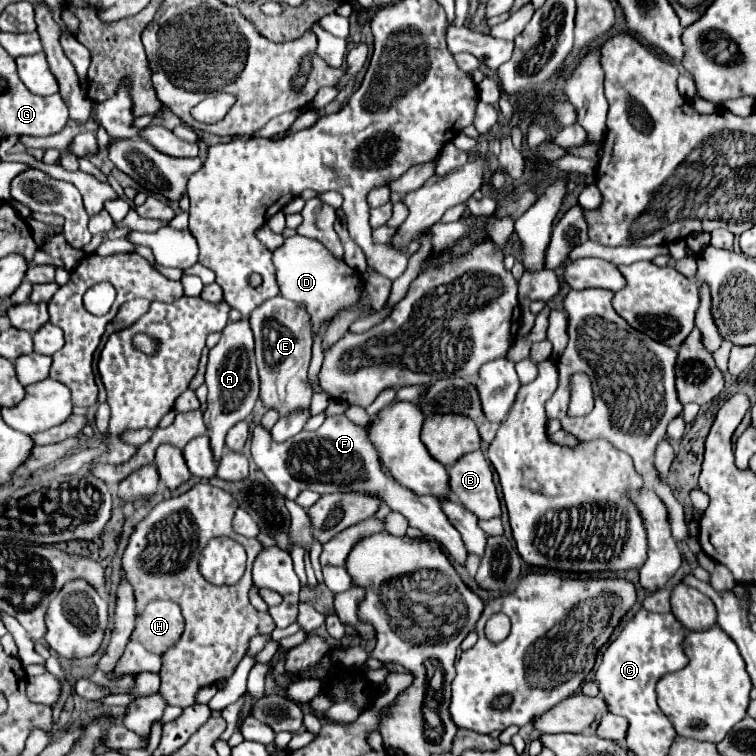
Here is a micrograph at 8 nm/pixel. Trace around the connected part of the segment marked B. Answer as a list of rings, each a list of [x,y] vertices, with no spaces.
[[[480,450],[458,458],[448,472],[450,492],[478,518],[500,516],[500,500],[494,486],[490,464]]]

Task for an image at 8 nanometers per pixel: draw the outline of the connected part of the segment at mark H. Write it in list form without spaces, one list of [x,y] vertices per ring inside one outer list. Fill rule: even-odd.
[[[152,600],[136,618],[130,640],[140,642],[148,652],[162,656],[184,634],[184,618],[174,602]]]

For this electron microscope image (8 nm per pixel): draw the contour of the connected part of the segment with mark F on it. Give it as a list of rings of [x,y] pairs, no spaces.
[[[344,414],[326,416],[318,430],[300,432],[284,444],[272,442],[270,432],[258,424],[252,436],[252,458],[264,476],[272,482],[272,486],[288,500],[296,500],[302,490],[314,490],[318,494],[362,492],[380,498],[392,512],[402,514],[412,528],[420,528],[428,540],[438,540],[458,562],[466,560],[464,542],[458,530],[440,510],[438,500],[434,496],[418,496],[412,490],[400,486],[394,478],[386,476],[372,444],[368,444],[366,430],[352,424]]]

